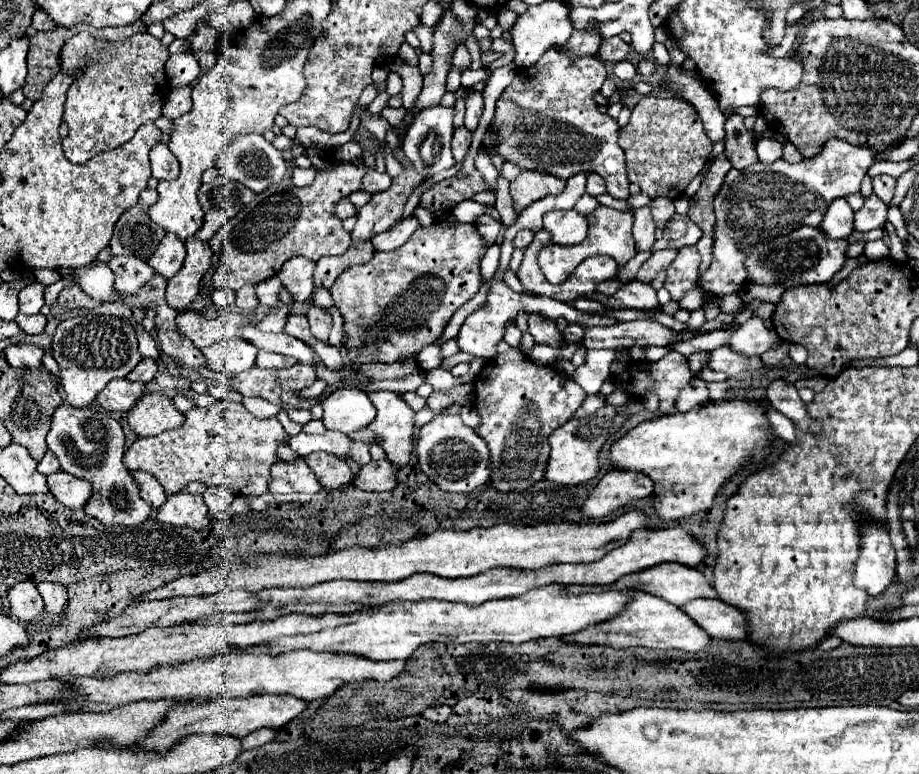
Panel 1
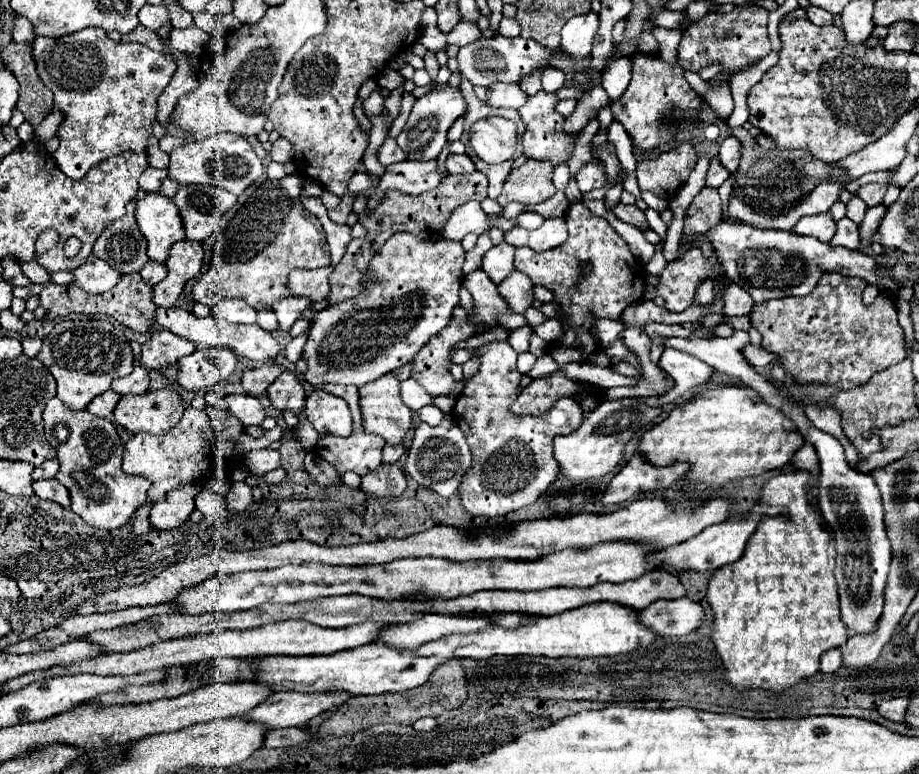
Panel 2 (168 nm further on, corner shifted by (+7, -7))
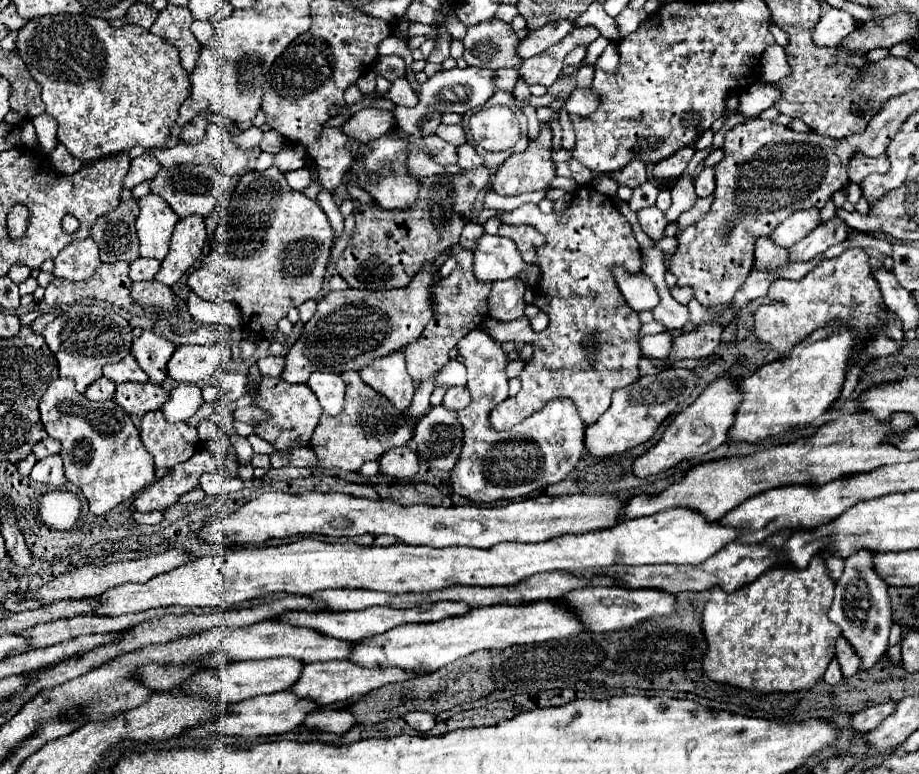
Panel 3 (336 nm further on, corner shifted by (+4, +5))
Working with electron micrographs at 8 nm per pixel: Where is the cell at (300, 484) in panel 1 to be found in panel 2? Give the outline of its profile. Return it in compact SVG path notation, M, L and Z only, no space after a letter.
M276 467L274 471L268 471L268 473L262 477L262 481L268 483L268 485L278 485L286 475L288 475L288 471L286 471L284 467Z

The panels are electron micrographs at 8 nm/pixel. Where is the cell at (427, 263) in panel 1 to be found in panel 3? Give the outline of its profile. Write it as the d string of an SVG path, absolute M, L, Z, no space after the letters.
M425 265L421 275L409 283L409 287L401 291L367 291L367 289L345 289L345 291L329 291L319 303L317 313L311 321L305 323L301 337L285 355L285 367L281 379L287 383L307 383L309 375L315 371L329 371L329 373L343 373L343 371L359 371L365 363L379 359L381 355L389 355L391 351L403 349L405 343L411 343L421 335L421 329L429 321L429 311L433 301L429 299L429 289L435 283L435 267Z

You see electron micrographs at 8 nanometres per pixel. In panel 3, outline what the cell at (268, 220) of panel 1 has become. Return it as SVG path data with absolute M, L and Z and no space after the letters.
M269 167L267 171L249 171L241 175L235 185L229 207L219 221L209 255L203 257L201 265L189 275L187 283L193 293L205 301L233 303L241 311L243 329L271 341L277 335L279 319L287 317L291 307L299 307L319 295L331 247L333 229L327 215L321 209L315 209L315 201L309 201L299 195L299 191L293 191L277 167Z

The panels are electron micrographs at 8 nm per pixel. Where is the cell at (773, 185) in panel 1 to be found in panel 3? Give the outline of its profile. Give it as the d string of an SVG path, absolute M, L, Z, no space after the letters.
M671 287L671 297L675 299L675 301L679 301L681 305L685 305L685 303L689 303L689 299L693 297L693 291L689 289L689 287Z

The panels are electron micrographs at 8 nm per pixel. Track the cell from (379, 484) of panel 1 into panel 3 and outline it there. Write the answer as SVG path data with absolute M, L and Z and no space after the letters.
M393 447L381 457L381 473L397 479L409 479L419 469L419 453L413 447Z

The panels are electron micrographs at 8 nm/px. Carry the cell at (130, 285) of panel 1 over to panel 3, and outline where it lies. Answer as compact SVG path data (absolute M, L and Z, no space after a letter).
M75 239L67 247L59 251L59 255L53 259L55 269L53 275L69 281L83 281L93 275L93 271L101 265L97 243L89 239Z

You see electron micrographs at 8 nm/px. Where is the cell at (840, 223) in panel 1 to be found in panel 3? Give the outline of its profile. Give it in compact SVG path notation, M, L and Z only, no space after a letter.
M803 209L787 217L783 223L779 223L769 237L777 247L789 247L789 243L797 243L797 239L803 239L803 235L813 231L813 227L817 225L819 225L819 211Z

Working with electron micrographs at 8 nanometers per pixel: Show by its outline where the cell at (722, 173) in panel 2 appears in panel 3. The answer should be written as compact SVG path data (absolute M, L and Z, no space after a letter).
M705 167L701 171L701 175L695 179L695 193L697 193L697 197L707 197L713 193L713 189L715 189L713 167Z

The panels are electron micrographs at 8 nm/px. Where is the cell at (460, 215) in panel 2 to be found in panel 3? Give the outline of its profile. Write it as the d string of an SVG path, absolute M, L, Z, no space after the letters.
M581 187L575 191L571 205L565 209L565 213L541 213L537 205L525 203L519 209L511 213L501 215L503 223L531 223L535 229L539 229L541 235L547 239L547 247L541 247L539 251L539 267L541 267L541 279L539 289L535 293L533 305L537 305L543 313L549 315L549 325L541 332L516 332L523 328L522 322L500 322L493 318L486 318L479 326L484 329L496 341L515 341L515 343L531 343L533 355L525 363L525 369L521 371L521 391L515 397L505 399L495 407L491 413L491 423L497 431L509 431L529 415L541 411L549 399L555 397L567 397L575 403L579 417L585 425L595 423L611 405L611 395L615 389L623 389L639 379L637 363L641 359L639 349L639 329L641 321L633 309L621 299L621 291L609 271L613 263L621 263L623 267L629 267L629 271L641 269L641 251L633 237L629 221L615 209L615 203L611 197L595 191L595 187Z

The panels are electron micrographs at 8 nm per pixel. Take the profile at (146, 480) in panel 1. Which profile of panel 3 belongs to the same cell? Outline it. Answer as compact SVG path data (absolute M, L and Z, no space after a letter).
M135 511L135 513L133 513L133 519L135 519L137 523L155 525L155 523L159 523L159 521L163 519L163 513L161 513L161 511L149 511L149 513L139 513L139 511Z

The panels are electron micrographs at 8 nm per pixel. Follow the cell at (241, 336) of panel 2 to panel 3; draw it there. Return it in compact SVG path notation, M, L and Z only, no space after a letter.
M155 279L153 281L139 281L139 283L133 283L131 287L131 297L137 305L155 305L161 309L161 313L171 313L175 311L175 295L173 291L163 285L163 283L157 283Z

